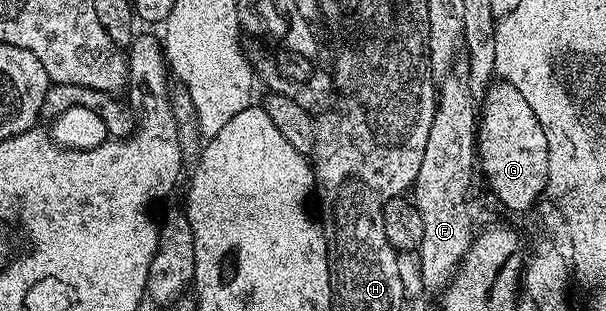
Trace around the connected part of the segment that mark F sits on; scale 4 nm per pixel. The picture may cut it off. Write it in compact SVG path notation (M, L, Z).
M460 59L452 66L451 73L439 78L430 139L426 139L422 167L418 167L416 182L410 190L410 200L418 207L418 215L422 215L422 243L418 252L422 261L422 283L428 291L443 290L452 281L472 245L474 228L472 213L468 210L468 192L472 189L472 172L475 174L478 169L478 111L472 104L468 63Z

